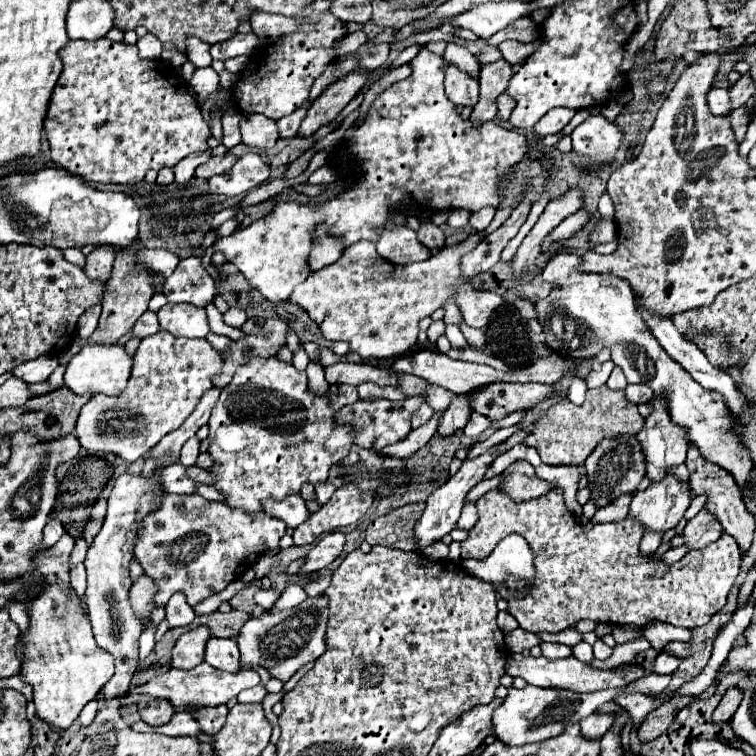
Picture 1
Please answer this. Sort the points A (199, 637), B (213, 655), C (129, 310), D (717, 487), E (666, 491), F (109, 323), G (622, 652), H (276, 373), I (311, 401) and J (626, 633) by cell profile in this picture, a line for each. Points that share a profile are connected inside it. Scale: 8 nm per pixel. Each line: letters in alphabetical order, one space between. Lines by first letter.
A
B
C F
D
E
G
H I
J

